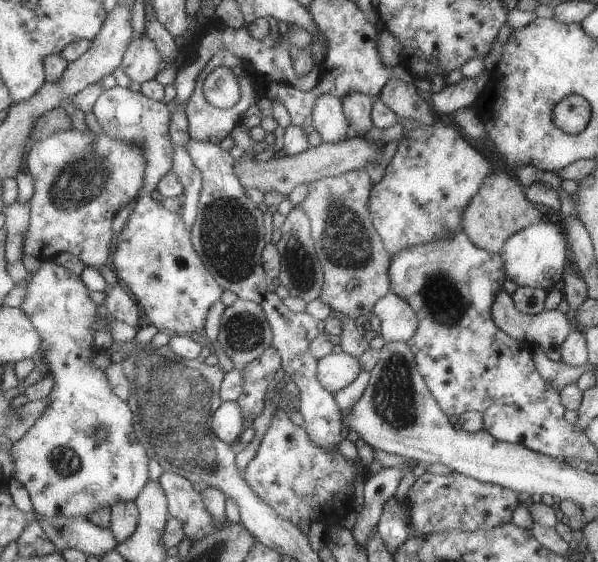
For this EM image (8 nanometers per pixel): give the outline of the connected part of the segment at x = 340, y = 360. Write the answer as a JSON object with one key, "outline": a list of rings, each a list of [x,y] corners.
{"outline":[[[331,352],[327,357],[318,359],[317,379],[333,394],[353,383],[362,371],[358,358],[345,352]]]}

